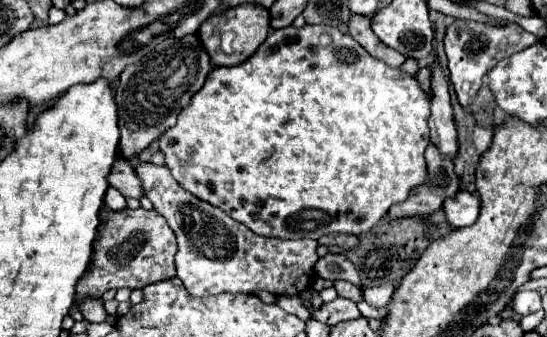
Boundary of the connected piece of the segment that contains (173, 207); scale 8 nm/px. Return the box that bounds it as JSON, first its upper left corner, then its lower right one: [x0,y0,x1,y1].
[136,163,318,297]

